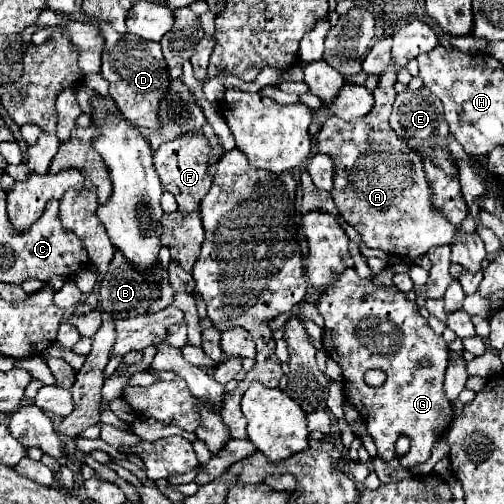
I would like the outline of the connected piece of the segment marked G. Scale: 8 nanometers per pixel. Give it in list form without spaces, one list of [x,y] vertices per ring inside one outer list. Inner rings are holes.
[[[347,268],[341,278],[335,278],[331,286],[319,296],[317,310],[325,320],[325,334],[323,334],[323,348],[333,358],[341,372],[343,372],[343,384],[345,384],[345,398],[349,404],[355,406],[355,410],[363,416],[369,434],[373,436],[377,444],[377,456],[383,460],[395,458],[395,442],[399,436],[411,438],[411,450],[399,458],[399,462],[409,468],[415,464],[421,464],[429,460],[433,444],[449,430],[453,422],[453,406],[445,398],[443,392],[443,376],[449,362],[449,348],[443,340],[443,336],[437,336],[429,326],[427,320],[417,312],[417,304],[409,302],[405,292],[391,286],[379,286],[369,280],[361,280],[355,272],[355,268]],[[429,358],[431,366],[421,368],[417,362]],[[369,368],[381,368],[387,372],[387,380],[379,388],[371,388],[363,382],[363,374]]]

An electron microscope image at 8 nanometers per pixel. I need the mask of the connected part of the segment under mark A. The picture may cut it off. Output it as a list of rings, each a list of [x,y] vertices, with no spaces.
[[[413,20],[407,26],[401,26],[393,36],[393,62],[385,72],[381,72],[379,84],[371,92],[375,96],[375,106],[369,116],[349,122],[329,116],[317,134],[319,152],[329,154],[337,166],[331,196],[339,214],[361,234],[367,248],[379,248],[403,260],[413,260],[435,246],[451,244],[457,230],[431,206],[431,190],[425,182],[421,156],[409,150],[389,126],[397,72],[405,68],[411,58],[433,50],[437,44],[437,34],[425,22]]]

